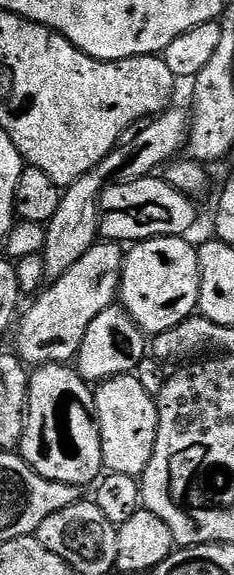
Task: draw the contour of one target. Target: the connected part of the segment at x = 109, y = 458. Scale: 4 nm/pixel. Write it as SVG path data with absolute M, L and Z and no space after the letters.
M136 374L120 375L114 379L106 379L96 388L93 400L97 406L97 424L101 426L101 448L103 449L103 467L106 472L115 475L132 475L139 477L147 469L151 461L151 453L155 453L155 441L159 429L157 416L157 400L143 384L137 380Z

